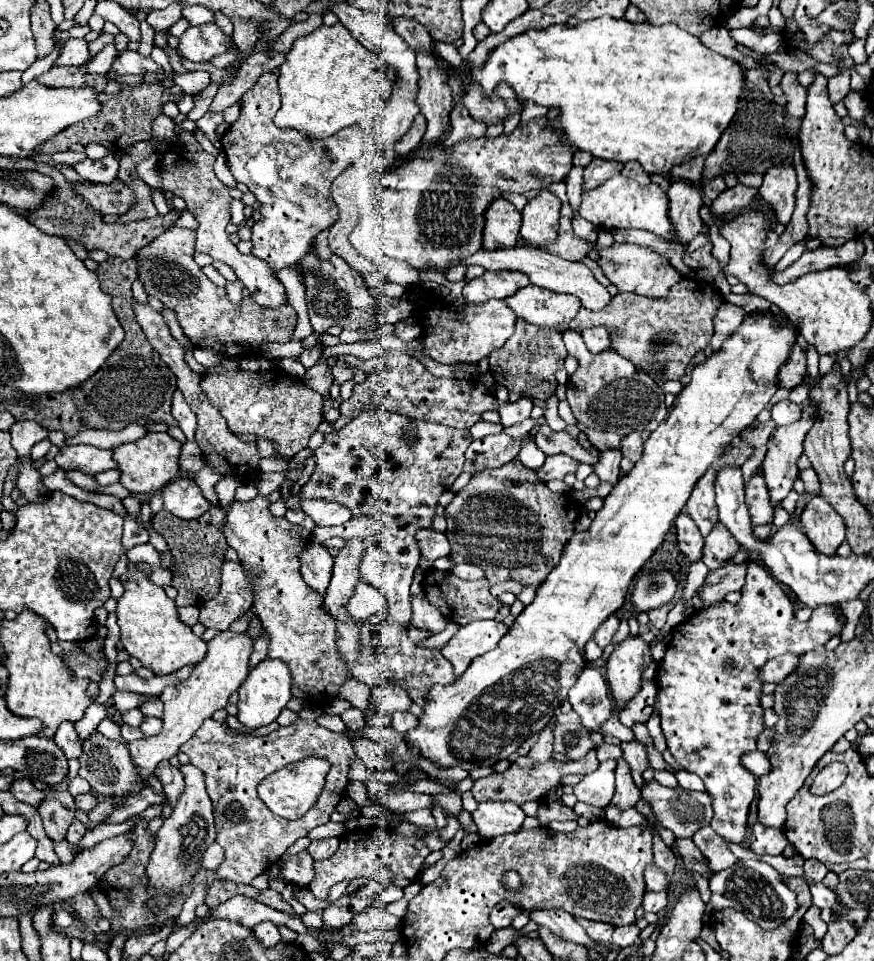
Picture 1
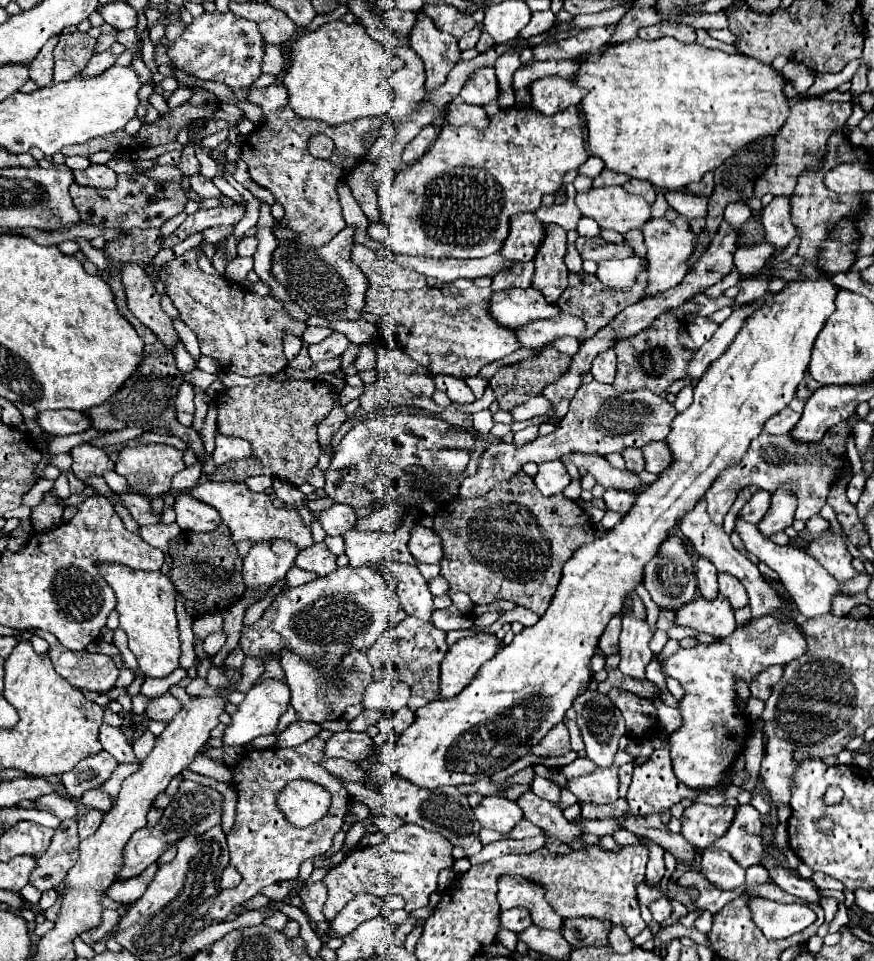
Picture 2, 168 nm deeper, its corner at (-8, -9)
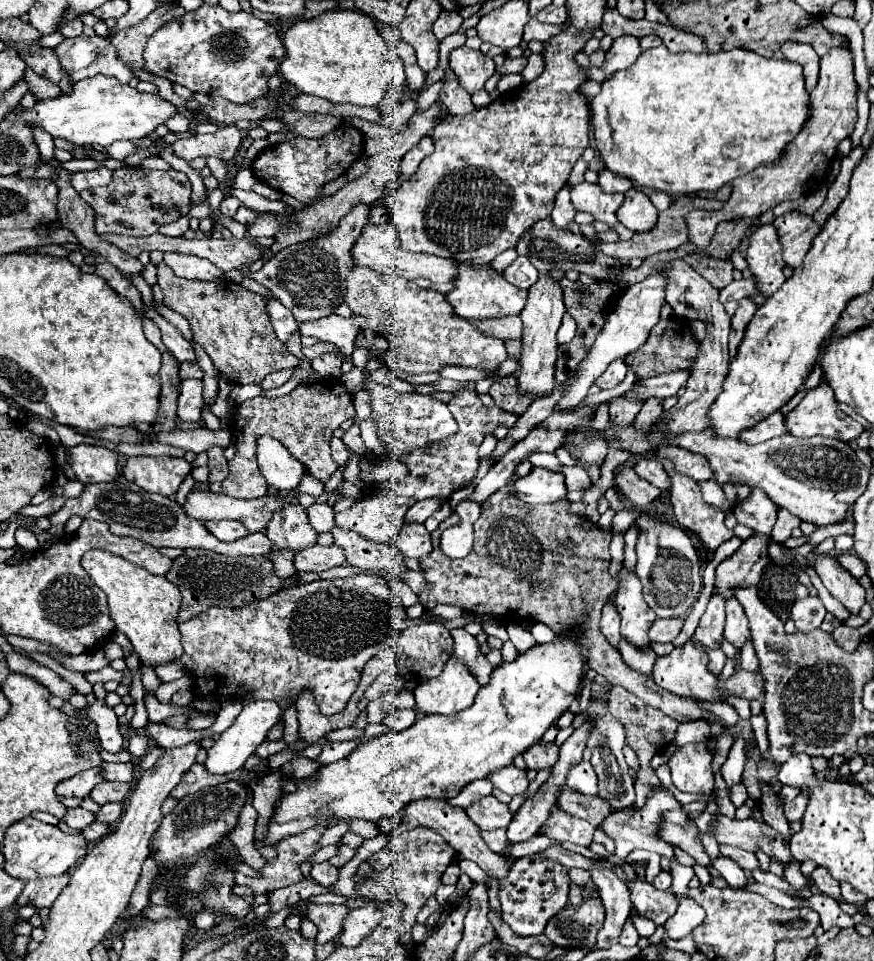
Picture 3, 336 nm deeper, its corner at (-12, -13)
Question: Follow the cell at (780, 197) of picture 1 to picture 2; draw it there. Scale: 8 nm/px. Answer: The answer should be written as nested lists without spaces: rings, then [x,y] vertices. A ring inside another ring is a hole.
[[[785,196],[773,198],[773,202],[763,208],[761,222],[763,222],[763,228],[765,228],[765,238],[763,240],[769,246],[773,246],[773,250],[775,250],[769,258],[775,258],[797,236],[795,226],[791,224],[789,198],[785,198]]]

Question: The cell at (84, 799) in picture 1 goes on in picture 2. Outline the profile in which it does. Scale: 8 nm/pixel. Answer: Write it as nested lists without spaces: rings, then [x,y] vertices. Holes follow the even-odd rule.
[[[93,788],[93,790],[85,792],[81,796],[81,802],[87,808],[97,808],[97,810],[103,810],[103,812],[109,812],[111,806],[113,806],[113,798],[109,794],[105,794],[103,790],[99,790],[99,788]]]

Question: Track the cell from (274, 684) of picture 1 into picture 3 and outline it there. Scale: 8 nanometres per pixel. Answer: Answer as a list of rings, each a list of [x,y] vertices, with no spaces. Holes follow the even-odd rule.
[[[249,700],[243,704],[241,714],[235,718],[235,722],[219,736],[219,740],[209,748],[205,768],[213,774],[227,774],[233,770],[239,770],[245,760],[255,752],[255,748],[267,738],[267,732],[277,724],[281,718],[281,706],[275,700]]]

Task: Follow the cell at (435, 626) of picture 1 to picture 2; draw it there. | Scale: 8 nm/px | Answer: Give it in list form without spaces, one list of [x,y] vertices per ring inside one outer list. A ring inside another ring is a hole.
[[[381,560],[377,566],[371,566],[373,570],[381,572],[385,580],[397,582],[397,596],[401,602],[401,608],[409,616],[417,616],[421,620],[431,620],[433,612],[433,594],[427,588],[425,578],[417,570],[415,564],[401,564],[395,560]]]

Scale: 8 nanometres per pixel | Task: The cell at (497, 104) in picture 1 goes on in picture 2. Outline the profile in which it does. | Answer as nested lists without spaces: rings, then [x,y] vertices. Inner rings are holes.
[[[481,68],[461,90],[461,98],[469,104],[489,104],[499,98],[499,86],[493,68]]]

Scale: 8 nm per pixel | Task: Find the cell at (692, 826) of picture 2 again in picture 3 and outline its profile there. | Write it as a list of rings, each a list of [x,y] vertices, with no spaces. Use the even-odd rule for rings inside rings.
[[[713,814],[711,828],[719,844],[739,846],[749,852],[755,852],[755,848],[761,848],[763,852],[767,852],[767,856],[773,856],[783,864],[791,860],[787,840],[779,836],[773,828],[757,824],[751,818],[737,820],[737,818],[727,818],[723,814]]]

